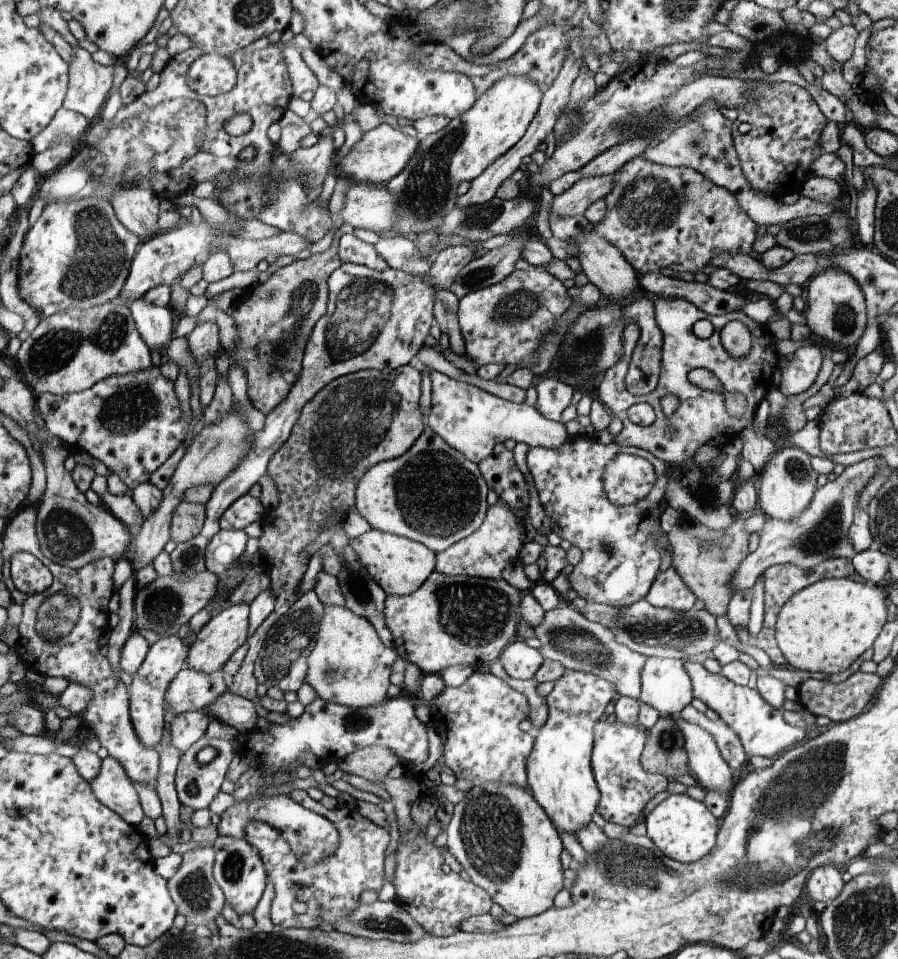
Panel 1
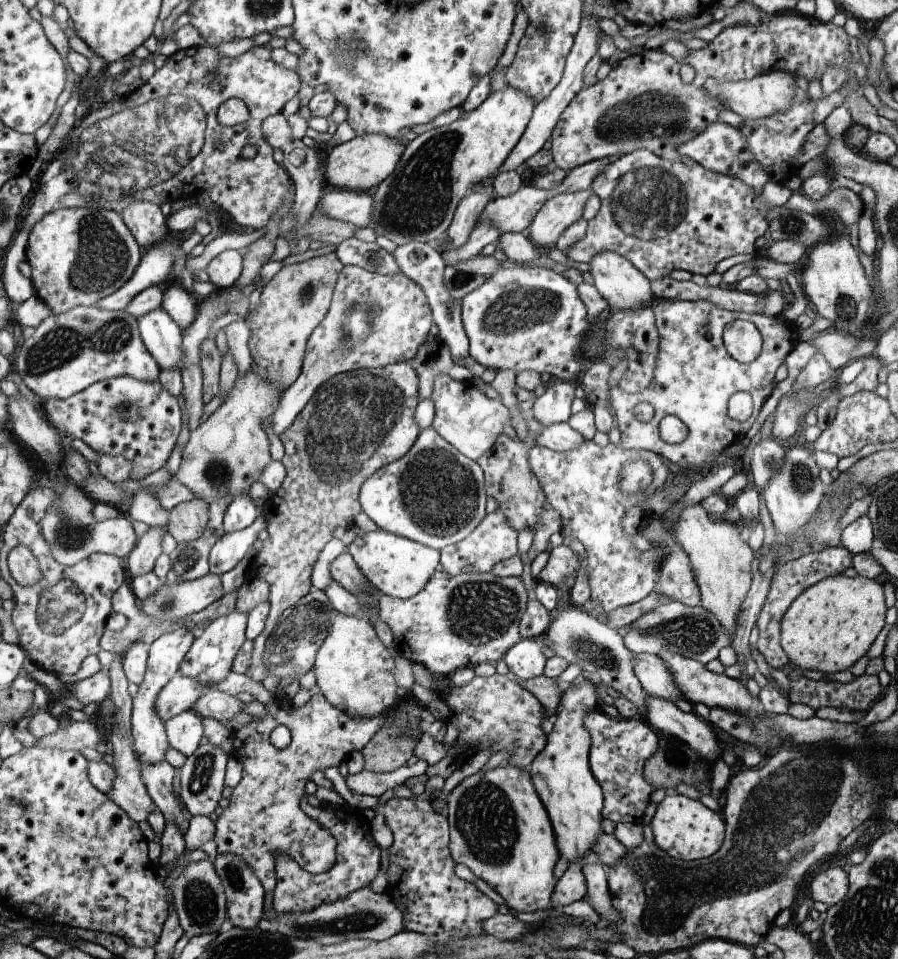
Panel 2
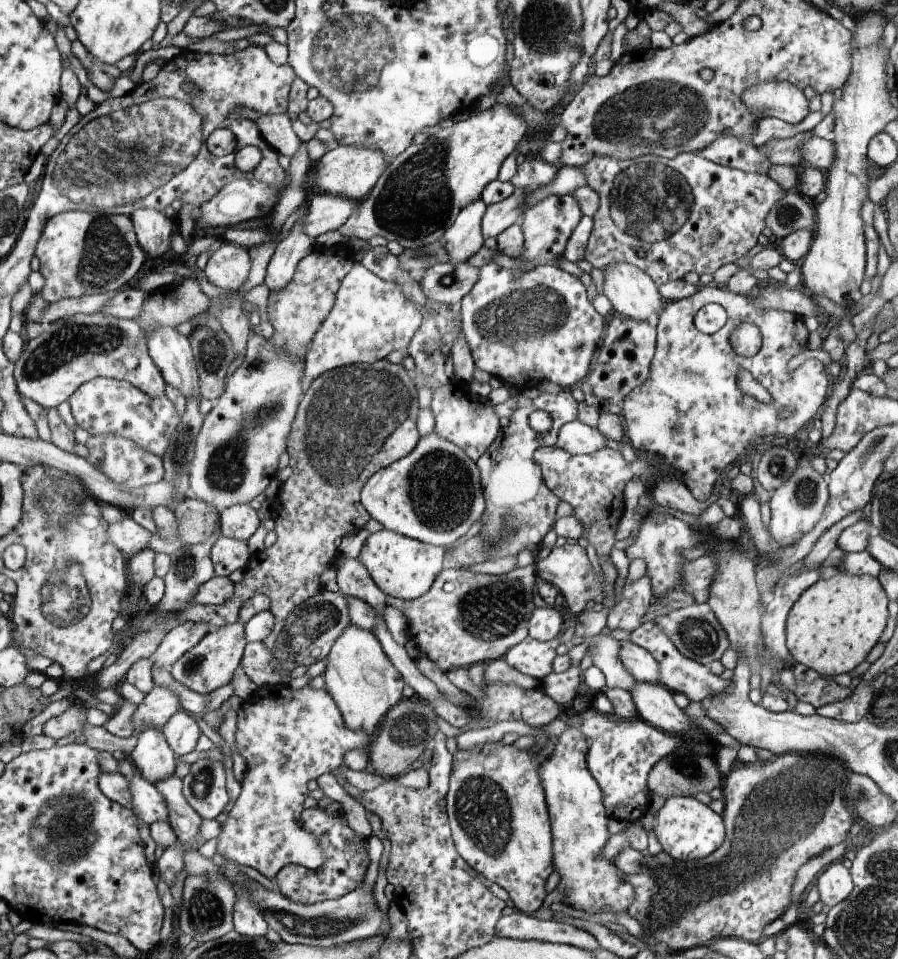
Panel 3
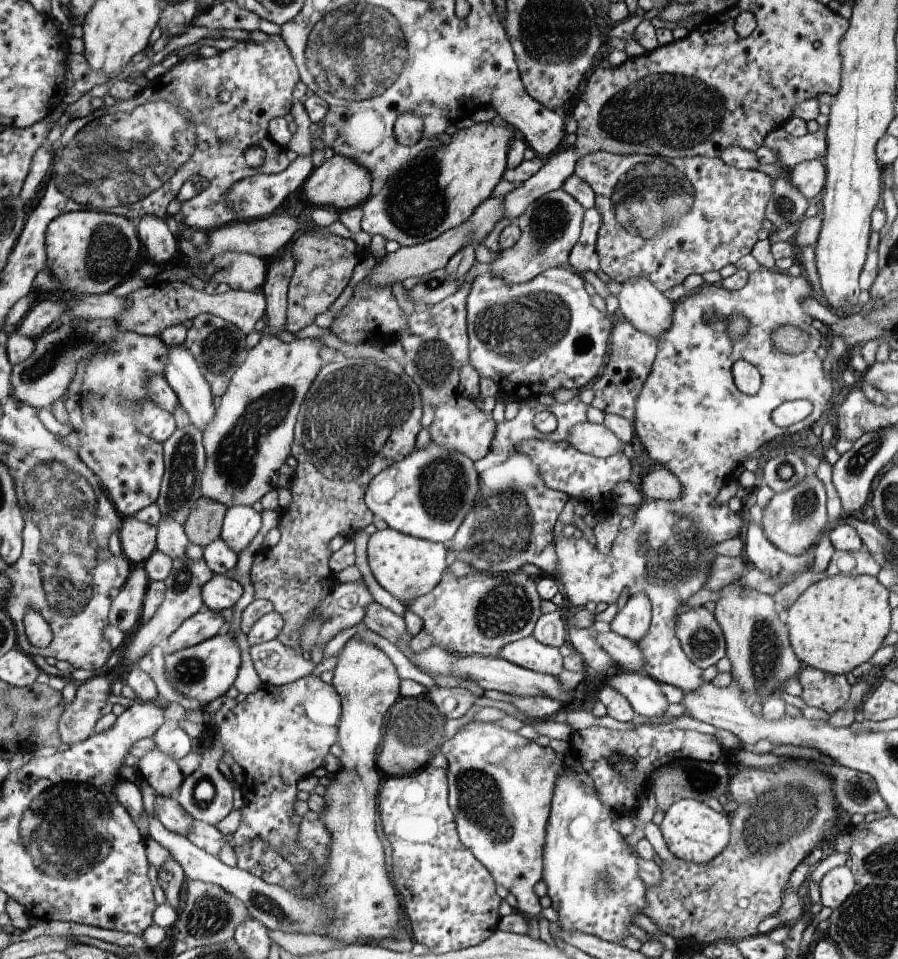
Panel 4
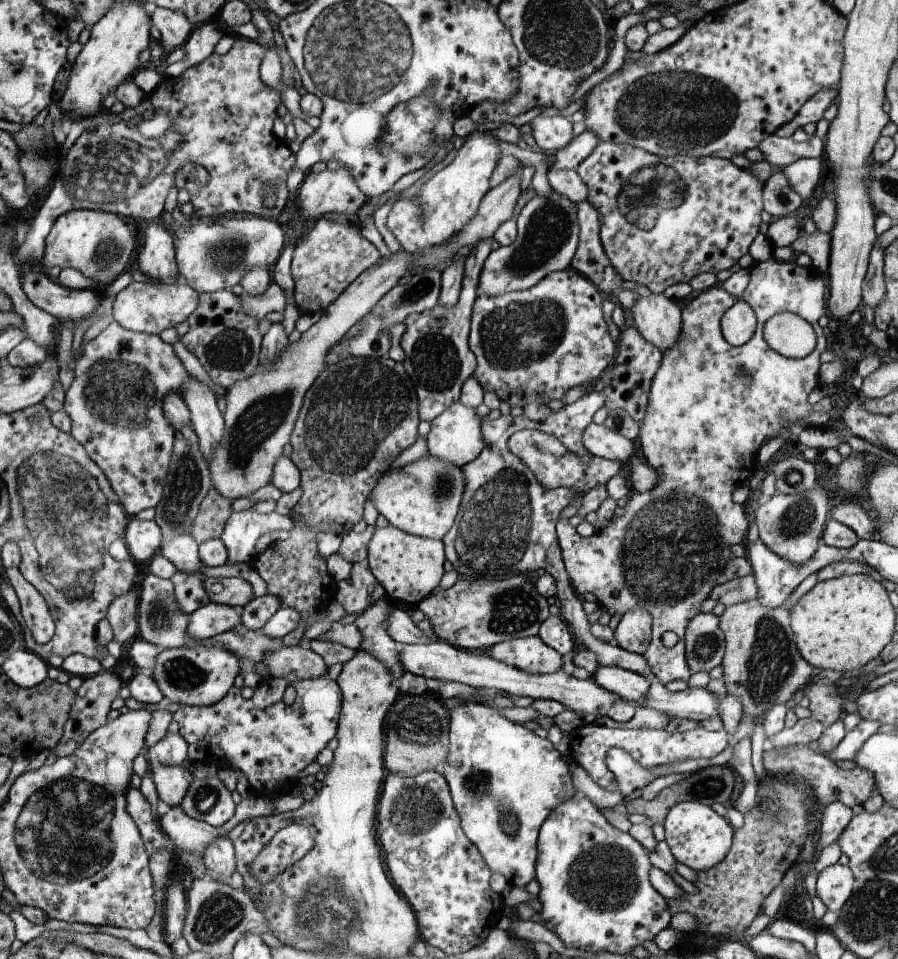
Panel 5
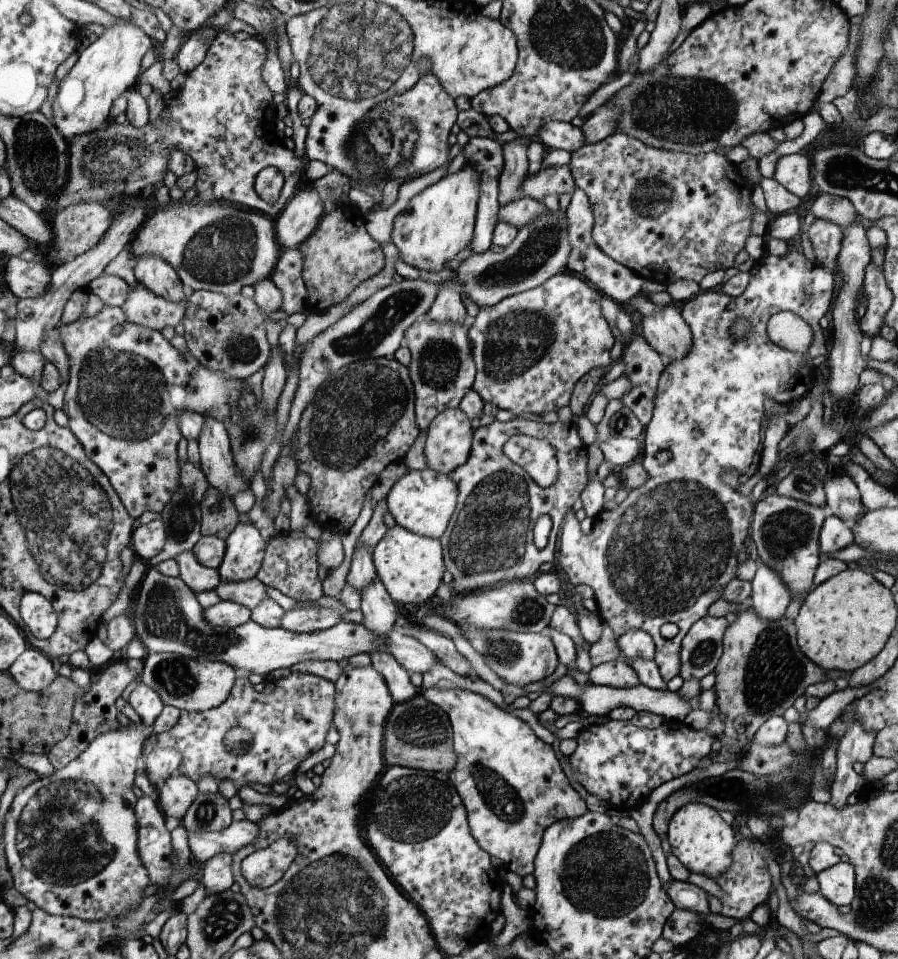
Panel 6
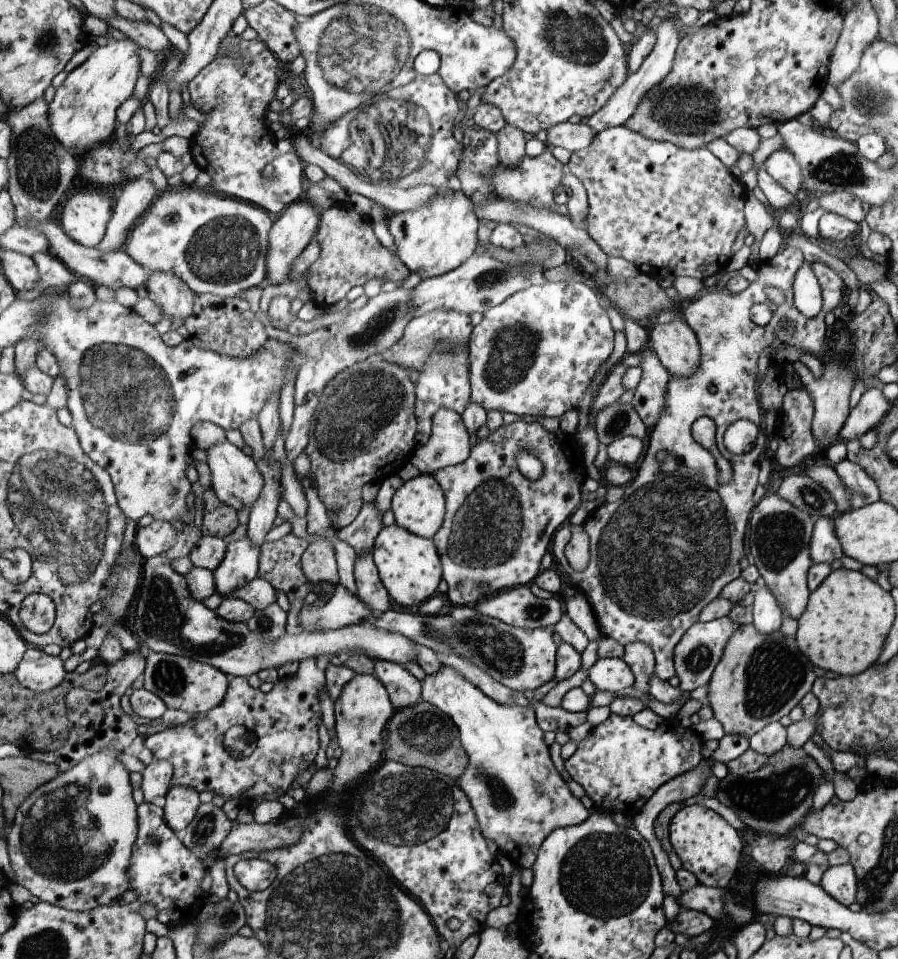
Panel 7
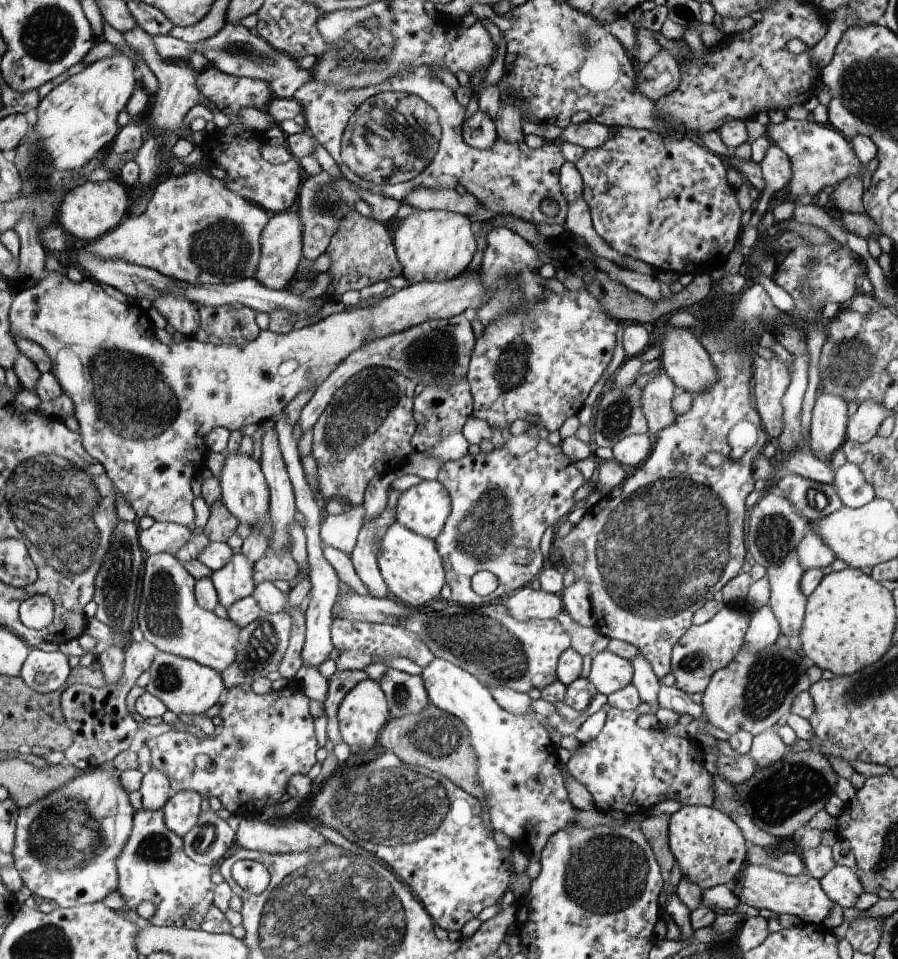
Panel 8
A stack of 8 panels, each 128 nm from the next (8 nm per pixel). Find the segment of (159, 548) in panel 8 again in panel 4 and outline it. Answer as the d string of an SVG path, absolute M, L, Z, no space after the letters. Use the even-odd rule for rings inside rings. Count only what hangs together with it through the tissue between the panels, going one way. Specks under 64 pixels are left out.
M125 517L122 530L118 531L123 554L138 566L144 564L158 549L158 526L134 517Z

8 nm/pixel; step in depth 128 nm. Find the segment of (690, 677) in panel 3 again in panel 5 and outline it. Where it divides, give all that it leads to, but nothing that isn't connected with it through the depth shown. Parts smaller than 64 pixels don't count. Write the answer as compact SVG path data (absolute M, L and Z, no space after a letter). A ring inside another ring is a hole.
M774 256L770 257L767 261L754 263L749 269L749 283L746 290L742 293L740 299L746 301L754 310L757 316L757 327L754 336L743 344L742 346L732 346L724 337L721 331L721 320L726 311L734 306L734 303L740 299L736 299L735 296L728 294L722 287L712 286L708 289L704 289L694 299L690 297L689 303L682 308L683 330L682 336L676 341L676 344L671 349L663 352L660 368L654 375L651 382L651 389L649 392L649 399L646 409L645 417L640 422L639 428L640 442L642 445L642 452L648 462L648 464L658 473L657 485L650 490L643 493L632 492L629 494L628 501L624 508L624 514L620 517L614 517L612 521L602 529L598 529L595 533L589 537L580 538L576 536L574 538L574 552L572 552L572 524L568 518L560 518L559 520L559 539L560 546L562 547L563 561L566 563L567 573L570 575L571 584L574 586L576 592L584 596L585 592L592 592L596 596L596 602L602 608L603 612L607 612L611 616L620 616L621 618L631 611L632 609L642 609L651 614L652 619L652 638L650 648L644 653L644 658L647 658L649 667L652 672L657 676L658 680L663 684L668 684L675 680L683 680L688 682L688 679L692 675L691 667L688 666L686 657L686 630L687 626L691 622L692 618L698 615L700 612L700 604L704 600L709 598L713 589L718 584L718 578L722 577L725 569L727 568L729 561L732 558L732 544L744 544L746 540L746 530L748 530L748 516L746 516L746 509L744 504L738 504L732 500L732 492L746 480L750 478L752 474L748 474L748 468L752 464L756 464L756 454L758 454L758 448L772 436L778 436L782 431L782 428L787 427L786 421L801 420L807 414L814 413L816 411L822 411L828 413L831 409L831 403L828 398L824 399L824 403L818 408L818 405L810 406L808 403L808 396L810 393L820 386L819 368L820 368L820 354L826 350L826 337L824 337L823 328L818 325L818 320L823 314L827 314L826 307L826 284L824 284L824 274L821 274L814 264L809 267L802 267L796 263L796 260L780 261ZM784 311L792 311L805 318L811 325L817 334L817 347L804 358L801 359L789 359L775 350L769 347L766 339L763 335L763 328L765 322L772 318L775 314L783 313ZM664 632L675 632L678 636L677 644L668 648L662 643L662 634Z

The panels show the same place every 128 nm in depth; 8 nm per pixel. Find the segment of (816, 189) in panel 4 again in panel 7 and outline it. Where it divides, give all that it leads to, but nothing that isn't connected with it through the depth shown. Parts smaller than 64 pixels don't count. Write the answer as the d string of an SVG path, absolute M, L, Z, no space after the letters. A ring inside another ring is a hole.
M780 149L764 162L764 171L787 192L796 195L802 188L802 168L792 152Z

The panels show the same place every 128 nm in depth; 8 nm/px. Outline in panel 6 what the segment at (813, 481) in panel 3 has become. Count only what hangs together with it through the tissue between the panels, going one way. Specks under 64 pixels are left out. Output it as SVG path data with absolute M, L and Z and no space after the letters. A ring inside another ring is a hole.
M778 495L766 496L764 500L756 504L755 521L752 522L752 542L758 551L758 559L762 564L766 562L774 572L780 576L782 584L788 588L792 600L802 600L811 591L813 579L818 566L821 564L822 557L819 546L820 530L827 518L827 509L807 504L806 502L795 500L786 496Z

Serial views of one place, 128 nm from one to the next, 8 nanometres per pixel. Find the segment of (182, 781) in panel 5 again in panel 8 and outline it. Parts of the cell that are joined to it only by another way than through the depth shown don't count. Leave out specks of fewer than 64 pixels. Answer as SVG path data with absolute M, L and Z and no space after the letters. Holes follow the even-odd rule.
M194 791L172 793L169 801L163 806L162 812L167 827L183 838L188 834L202 812L200 805L202 795Z

